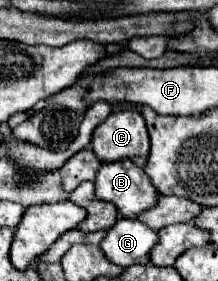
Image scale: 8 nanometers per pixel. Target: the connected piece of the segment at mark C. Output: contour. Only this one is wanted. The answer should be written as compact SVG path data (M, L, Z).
M117 110L93 130L93 152L101 162L149 154L149 134L139 110Z

